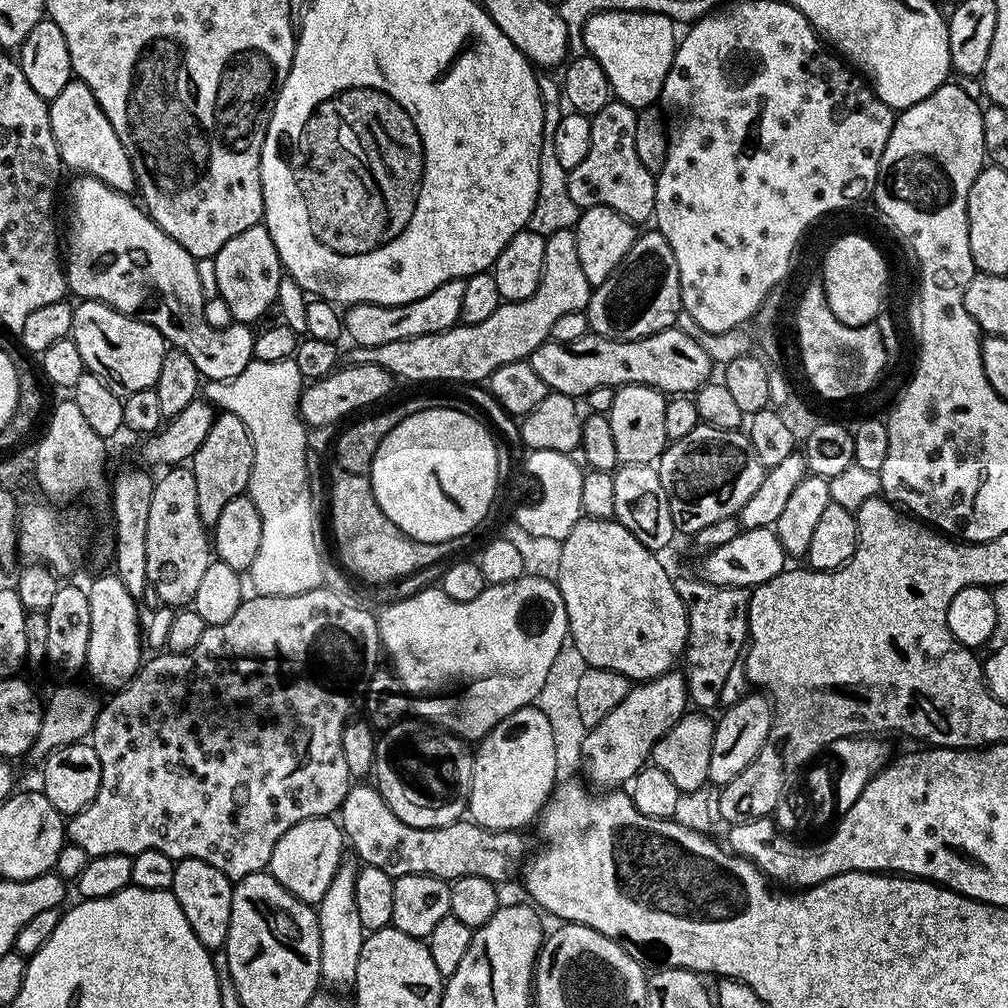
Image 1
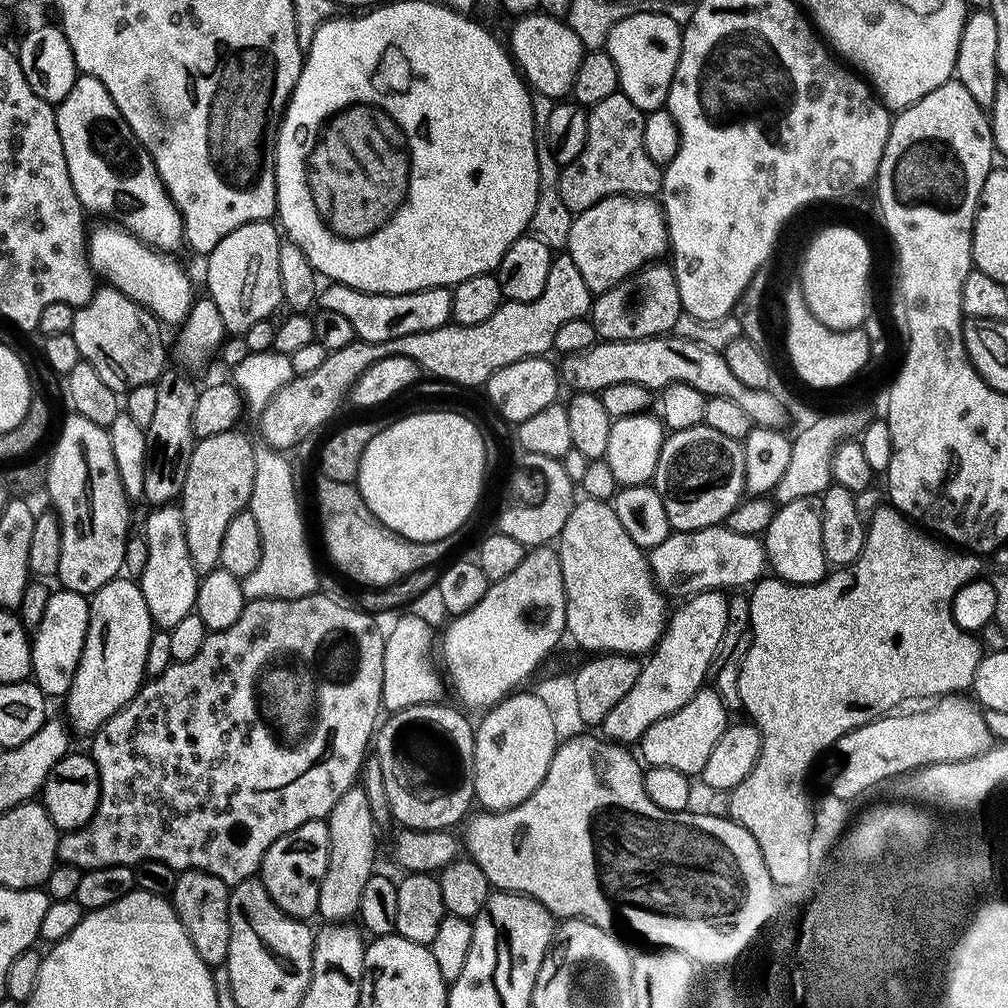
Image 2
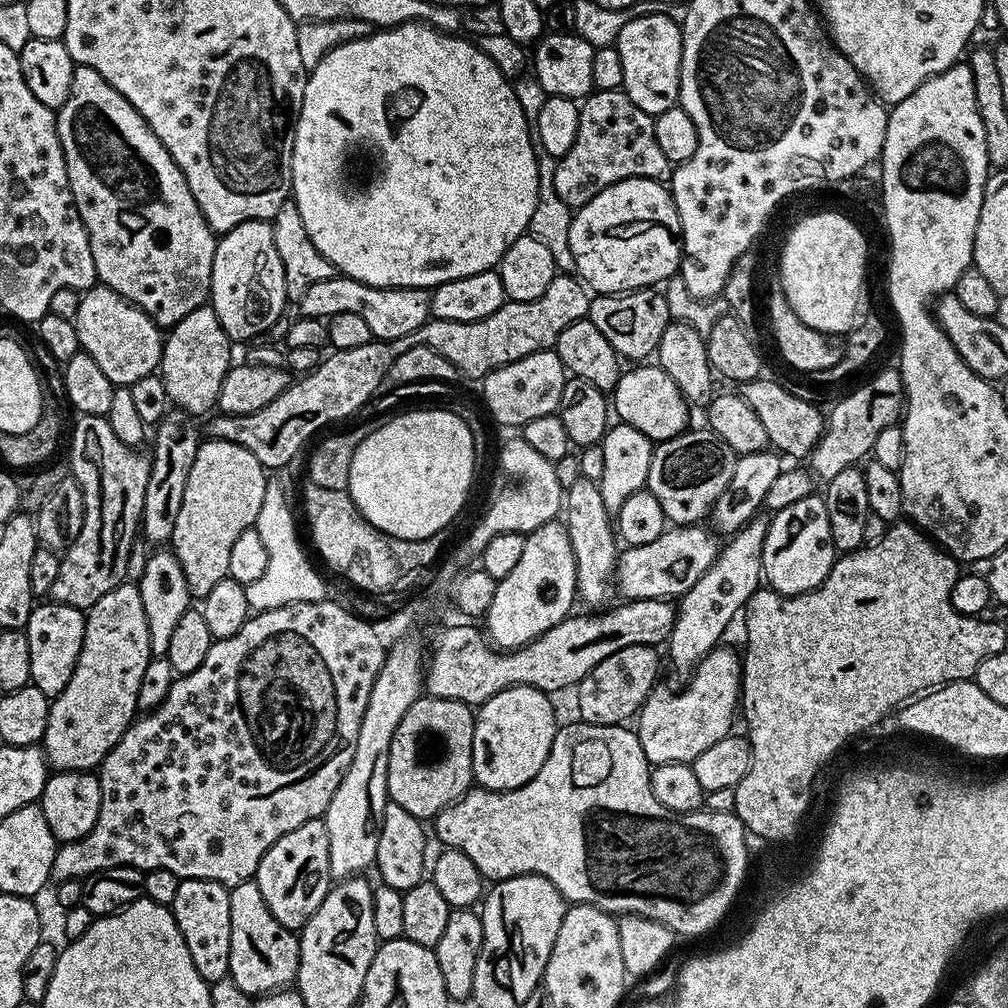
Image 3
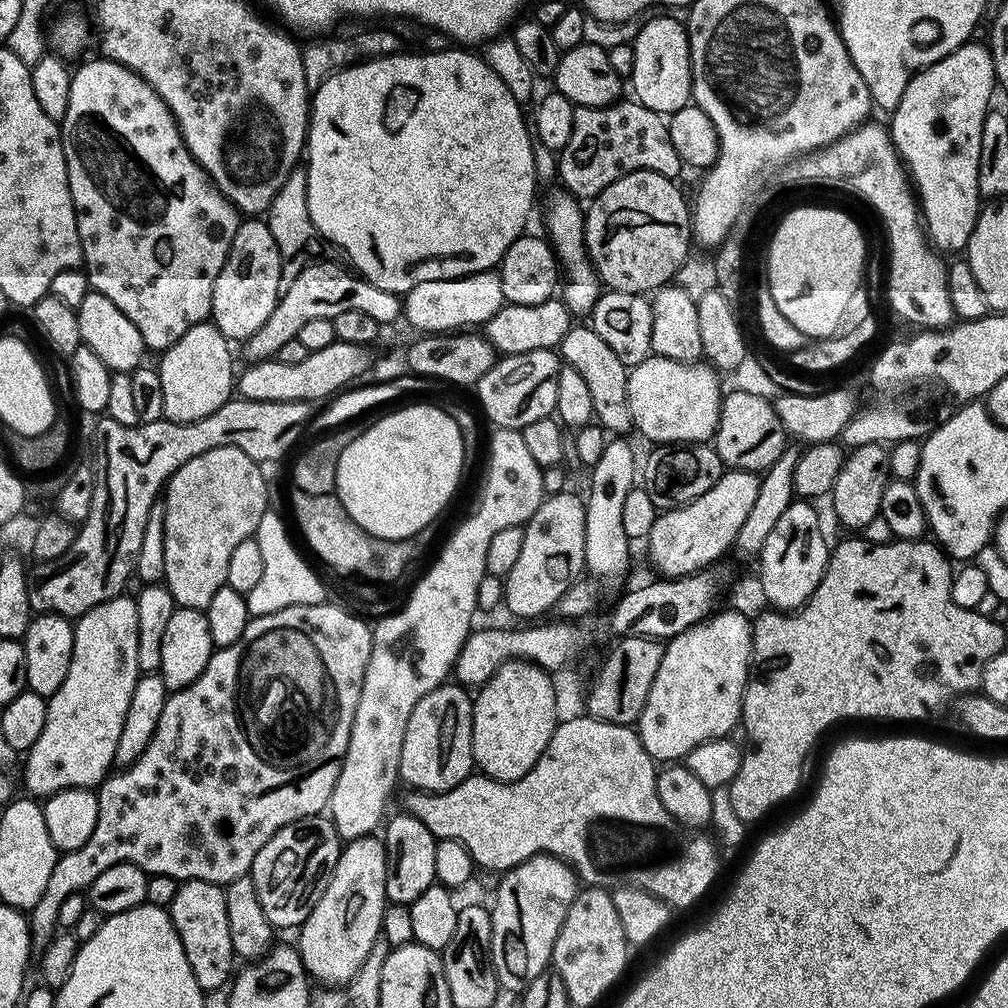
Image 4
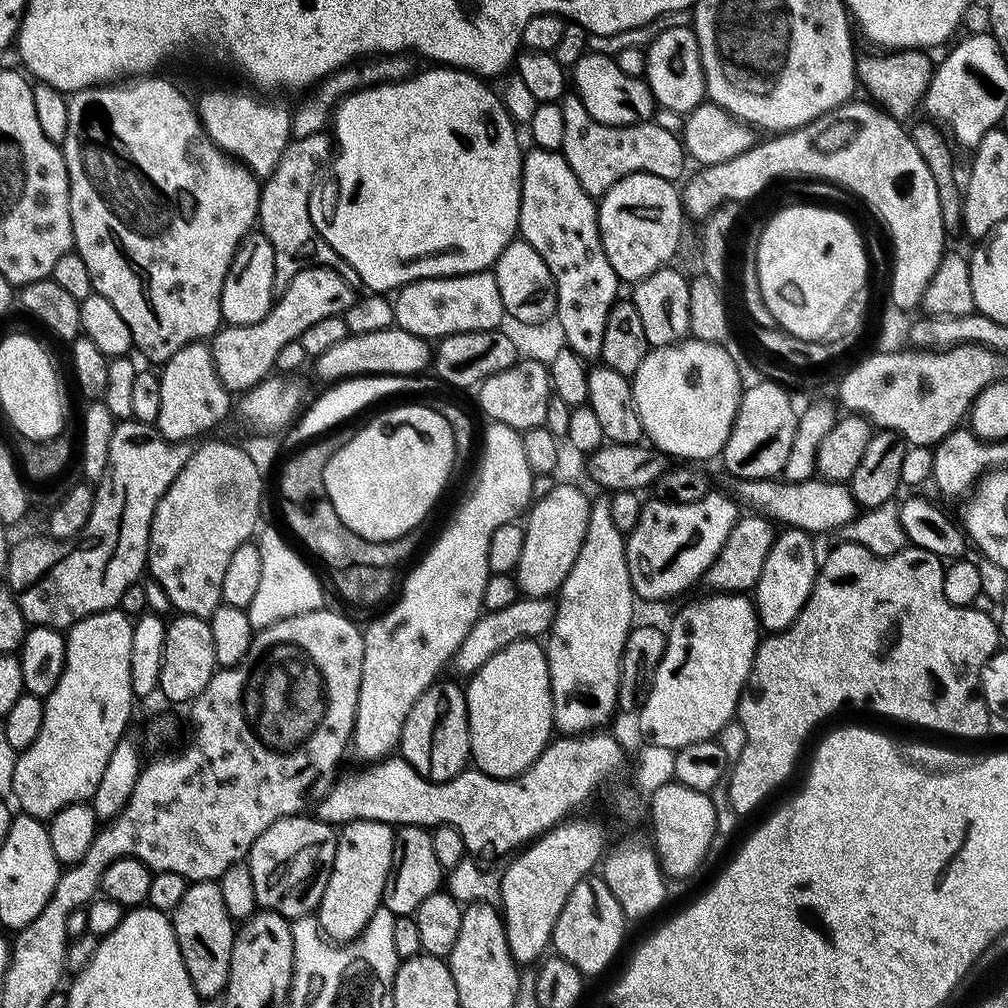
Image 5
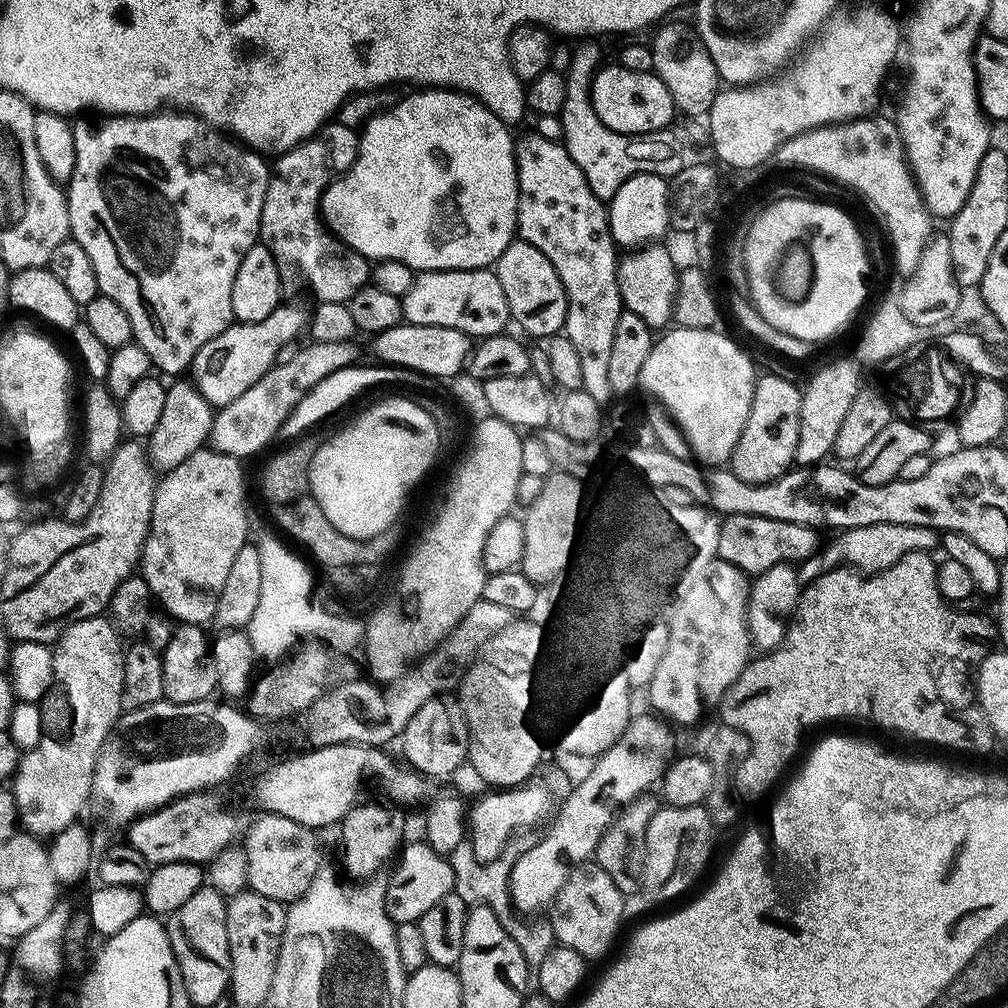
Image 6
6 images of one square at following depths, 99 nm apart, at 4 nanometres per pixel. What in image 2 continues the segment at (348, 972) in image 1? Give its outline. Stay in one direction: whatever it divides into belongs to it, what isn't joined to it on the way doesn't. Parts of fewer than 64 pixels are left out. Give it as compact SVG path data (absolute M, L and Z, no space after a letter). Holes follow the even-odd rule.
M353 786L346 790L346 794L342 794L340 801L334 805L332 808L332 813L326 818L326 823L328 826L328 833L330 834L330 858L328 859L328 869L326 870L326 878L322 878L322 886L318 890L318 906L316 907L319 919L324 919L324 922L348 922L353 919L360 911L360 903L362 902L362 890L366 890L366 882L370 882L370 878L374 874L374 868L372 868L372 863L376 860L376 836L374 825L374 804L368 801L368 796L363 792L359 786Z

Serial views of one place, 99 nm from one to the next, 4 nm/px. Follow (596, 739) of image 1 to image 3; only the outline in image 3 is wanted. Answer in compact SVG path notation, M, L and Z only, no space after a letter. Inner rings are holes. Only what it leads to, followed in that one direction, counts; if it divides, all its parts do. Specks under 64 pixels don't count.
M757 514L748 521L721 547L719 555L698 582L690 586L685 596L679 597L676 621L666 641L668 656L676 668L691 670L700 663L708 652L721 643L724 631L732 624L732 619L743 613L748 599L761 587L762 550L768 533L769 517Z

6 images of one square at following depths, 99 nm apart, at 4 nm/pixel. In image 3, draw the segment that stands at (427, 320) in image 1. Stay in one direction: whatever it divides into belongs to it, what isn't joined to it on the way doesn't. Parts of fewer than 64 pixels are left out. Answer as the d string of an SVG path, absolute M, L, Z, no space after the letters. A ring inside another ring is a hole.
M333 274L328 280L314 282L299 301L299 311L306 316L327 318L334 314L358 314L370 326L377 340L402 338L432 316L432 297L427 288L372 288L361 280L351 280L343 274Z

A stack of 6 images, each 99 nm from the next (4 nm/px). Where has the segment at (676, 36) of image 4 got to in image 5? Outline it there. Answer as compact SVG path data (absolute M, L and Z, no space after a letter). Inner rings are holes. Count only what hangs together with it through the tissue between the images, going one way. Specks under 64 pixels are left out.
M691 27L668 28L656 36L656 41L646 48L644 76L652 99L668 112L687 114L705 103L704 71L700 65L700 47Z

